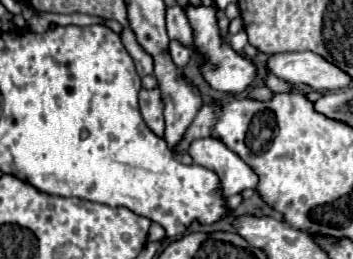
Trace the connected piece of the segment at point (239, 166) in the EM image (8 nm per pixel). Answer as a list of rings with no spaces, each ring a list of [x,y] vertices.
[[[213,139],[193,141],[193,145],[189,147],[189,155],[197,165],[217,173],[221,181],[221,195],[225,199],[243,193],[245,189],[257,187],[257,175],[249,169],[249,165],[245,165],[245,161],[241,161],[241,157],[225,149],[221,141]]]

